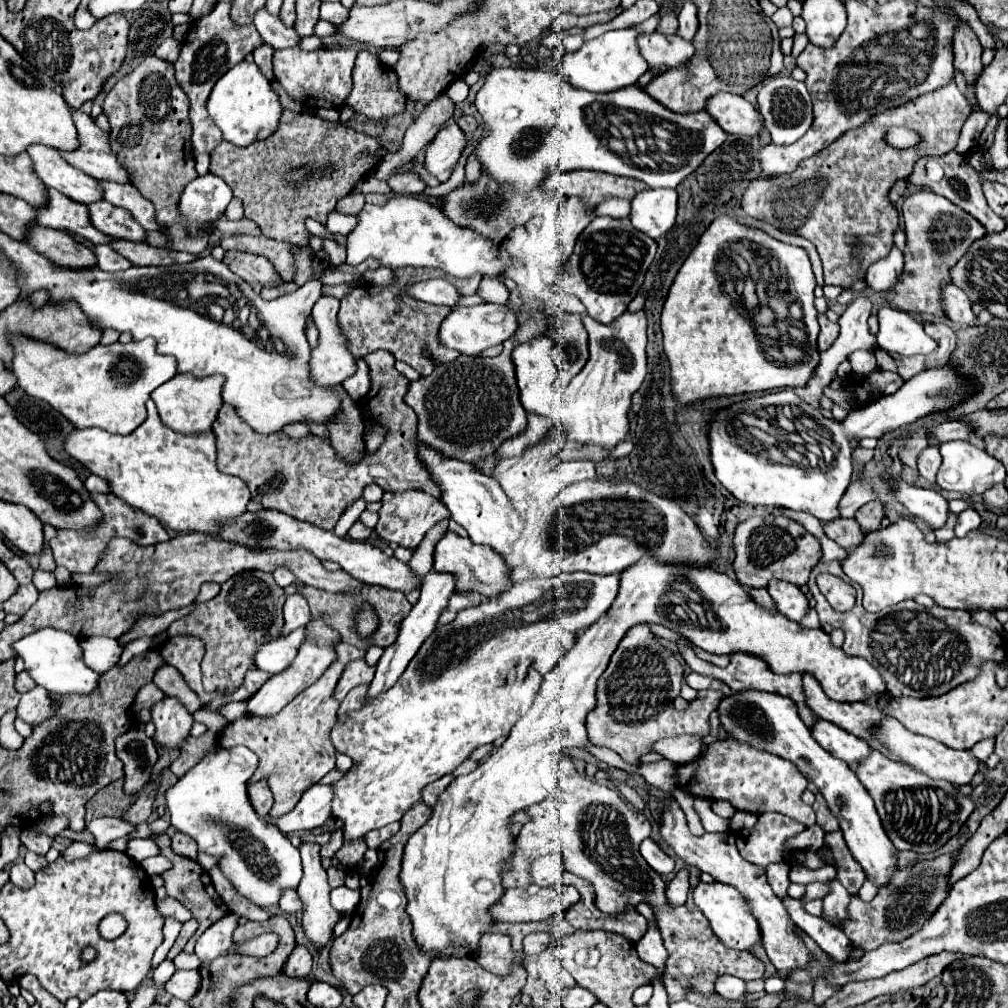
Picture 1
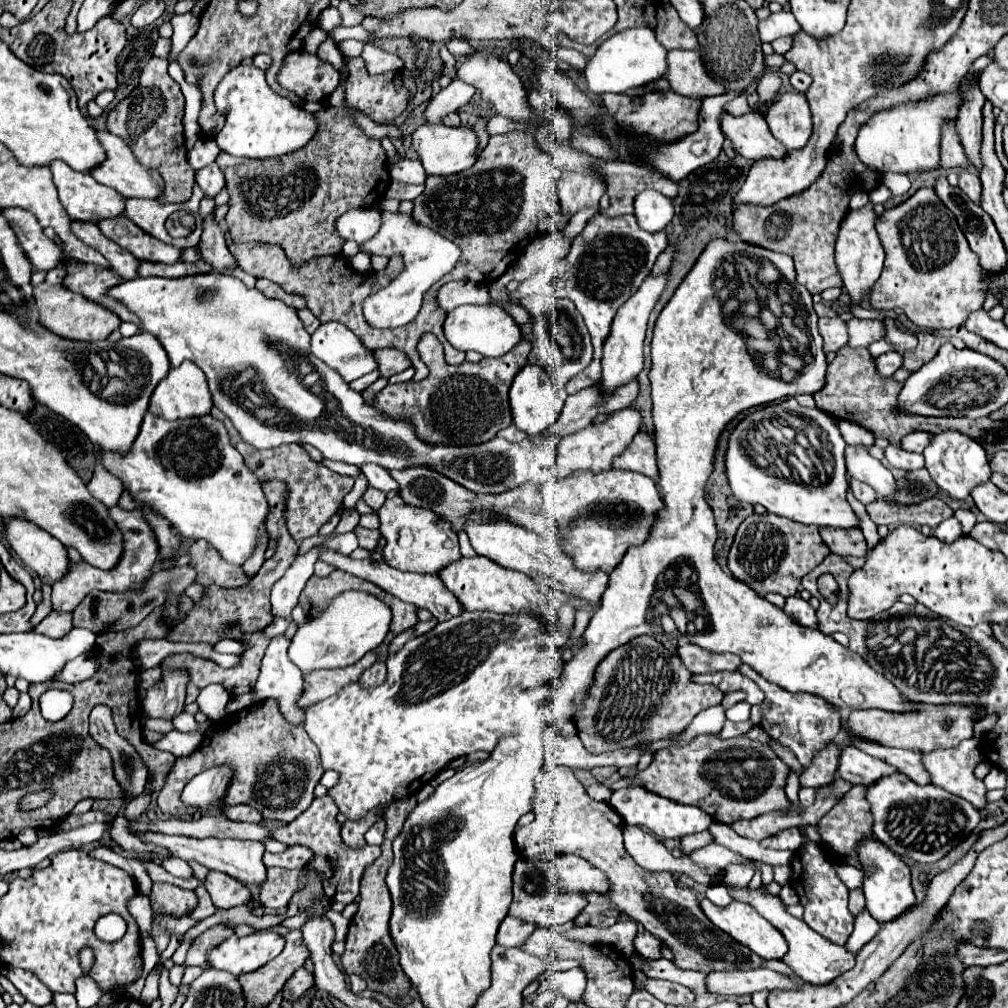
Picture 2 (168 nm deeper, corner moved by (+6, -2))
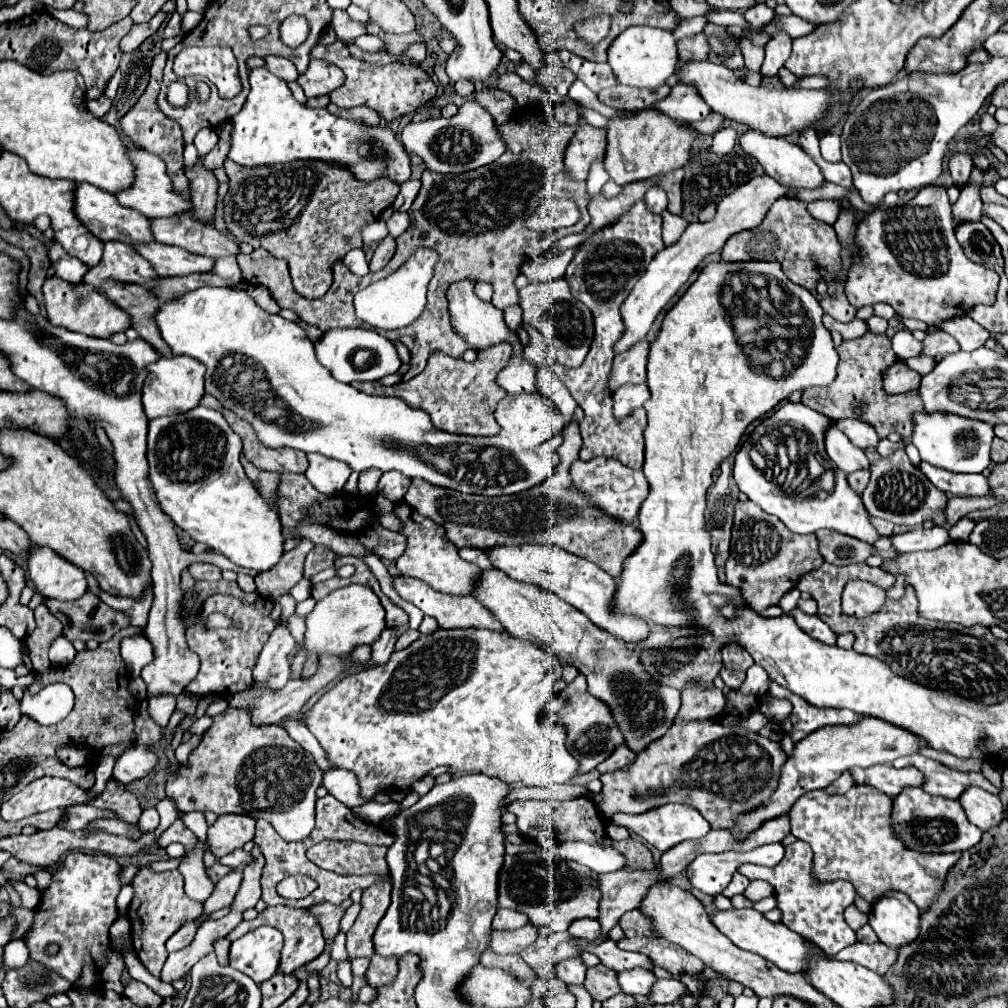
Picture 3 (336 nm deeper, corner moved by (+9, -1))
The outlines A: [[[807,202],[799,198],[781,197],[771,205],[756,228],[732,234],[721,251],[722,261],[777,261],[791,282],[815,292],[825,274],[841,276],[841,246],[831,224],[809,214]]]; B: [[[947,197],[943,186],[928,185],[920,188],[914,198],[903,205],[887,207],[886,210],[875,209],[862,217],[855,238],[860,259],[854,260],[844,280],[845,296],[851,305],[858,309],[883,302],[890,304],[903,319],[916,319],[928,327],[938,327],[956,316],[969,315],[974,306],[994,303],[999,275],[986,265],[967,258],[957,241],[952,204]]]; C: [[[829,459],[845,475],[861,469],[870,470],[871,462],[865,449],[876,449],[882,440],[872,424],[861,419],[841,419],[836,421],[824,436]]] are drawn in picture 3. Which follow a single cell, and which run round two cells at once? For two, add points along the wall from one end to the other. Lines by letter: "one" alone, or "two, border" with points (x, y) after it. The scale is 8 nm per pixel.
A: one
B: one
C: two, border (834, 424), (854, 445), (864, 449)

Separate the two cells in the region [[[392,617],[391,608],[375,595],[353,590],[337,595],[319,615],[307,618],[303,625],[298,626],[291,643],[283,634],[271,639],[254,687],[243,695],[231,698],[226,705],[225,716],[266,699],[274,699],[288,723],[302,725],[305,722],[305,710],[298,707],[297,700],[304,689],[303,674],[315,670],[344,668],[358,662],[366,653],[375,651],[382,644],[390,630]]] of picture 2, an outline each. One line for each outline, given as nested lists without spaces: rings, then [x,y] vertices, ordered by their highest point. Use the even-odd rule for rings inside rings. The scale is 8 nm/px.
[[[346,591],[337,595],[319,615],[307,618],[303,625],[298,626],[288,648],[290,662],[297,665],[303,674],[352,665],[382,644],[390,630],[392,617],[391,608],[375,595]]]
[[[283,634],[271,639],[269,647],[266,648],[265,655],[261,661],[260,675],[254,687],[251,687],[251,691],[243,695],[237,695],[231,698],[230,702],[226,705],[225,716],[230,716],[242,709],[247,709],[247,707],[254,706],[256,703],[266,701],[266,699],[274,699],[274,701],[278,703],[280,713],[282,713],[283,718],[288,723],[292,723],[296,726],[302,725],[305,722],[305,710],[300,709],[297,704],[298,696],[304,689],[303,673],[297,665],[290,662],[288,656],[290,644],[291,643]]]

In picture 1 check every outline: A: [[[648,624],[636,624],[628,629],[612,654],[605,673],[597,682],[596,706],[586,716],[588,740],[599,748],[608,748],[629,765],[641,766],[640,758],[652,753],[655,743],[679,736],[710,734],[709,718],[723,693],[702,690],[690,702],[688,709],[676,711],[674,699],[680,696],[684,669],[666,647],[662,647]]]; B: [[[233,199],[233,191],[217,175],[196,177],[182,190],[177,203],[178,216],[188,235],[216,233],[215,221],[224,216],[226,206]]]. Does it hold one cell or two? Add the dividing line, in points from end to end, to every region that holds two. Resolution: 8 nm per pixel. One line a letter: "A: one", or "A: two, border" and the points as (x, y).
A: one
B: one

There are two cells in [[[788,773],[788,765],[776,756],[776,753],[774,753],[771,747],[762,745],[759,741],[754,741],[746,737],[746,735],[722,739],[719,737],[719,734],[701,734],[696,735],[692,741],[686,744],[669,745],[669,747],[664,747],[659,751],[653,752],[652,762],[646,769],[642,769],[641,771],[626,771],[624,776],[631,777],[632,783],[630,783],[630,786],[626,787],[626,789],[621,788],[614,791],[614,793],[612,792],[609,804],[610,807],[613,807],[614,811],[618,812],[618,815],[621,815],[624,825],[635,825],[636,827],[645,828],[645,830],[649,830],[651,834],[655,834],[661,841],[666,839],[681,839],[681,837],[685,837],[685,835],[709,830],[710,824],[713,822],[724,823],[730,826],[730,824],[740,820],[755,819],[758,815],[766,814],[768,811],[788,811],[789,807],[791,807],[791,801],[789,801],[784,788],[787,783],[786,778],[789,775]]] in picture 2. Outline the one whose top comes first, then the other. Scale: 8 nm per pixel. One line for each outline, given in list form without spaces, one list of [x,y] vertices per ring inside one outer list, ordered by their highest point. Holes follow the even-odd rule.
[[[709,733],[696,735],[686,744],[669,745],[669,747],[653,752],[652,762],[646,769],[626,771],[624,776],[632,778],[631,787],[642,787],[646,791],[651,791],[655,795],[676,803],[699,807],[710,815],[713,822],[730,826],[740,820],[755,819],[758,815],[766,814],[768,811],[788,811],[791,801],[784,788],[788,773],[788,765],[776,756],[771,747],[762,745],[759,741],[754,741],[746,735],[722,739],[719,734]]]
[[[626,787],[612,792],[609,801],[610,807],[621,815],[624,825],[635,825],[636,827],[645,828],[651,834],[655,834],[659,840],[681,839],[685,835],[701,833],[709,830],[713,819],[699,807],[676,803],[669,799],[655,795],[651,791],[646,791],[642,787]]]

